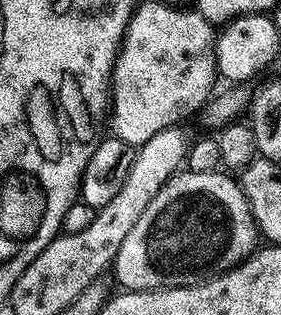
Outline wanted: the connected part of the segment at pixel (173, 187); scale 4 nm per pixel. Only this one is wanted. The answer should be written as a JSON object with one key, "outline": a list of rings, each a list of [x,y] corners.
{"outline":[[[181,169],[162,185],[158,197],[146,205],[142,217],[122,241],[114,272],[125,291],[188,287],[238,266],[257,250],[256,239],[252,210],[244,190],[231,174],[220,169],[210,173]]]}

